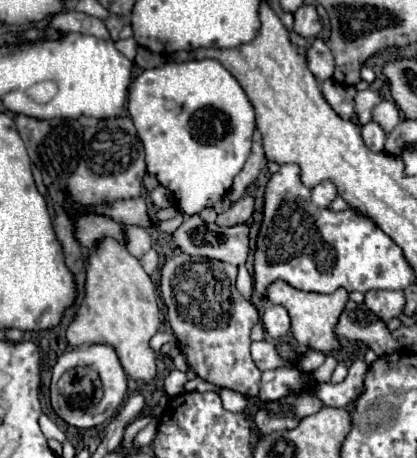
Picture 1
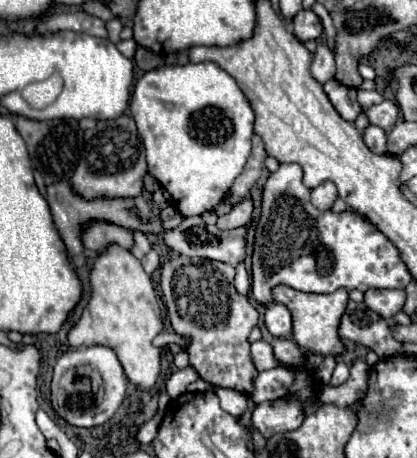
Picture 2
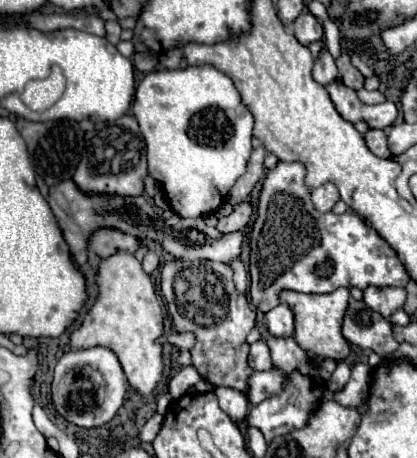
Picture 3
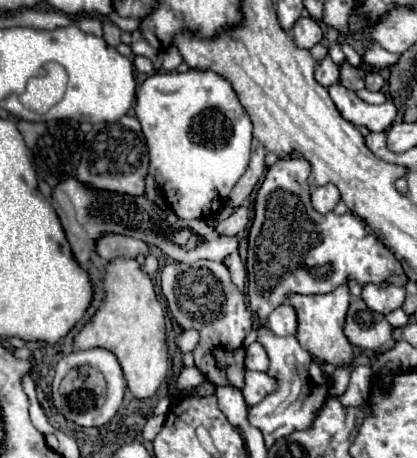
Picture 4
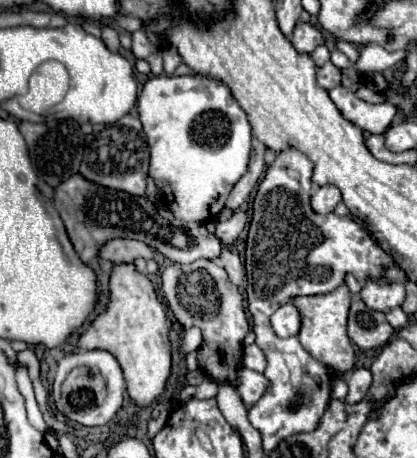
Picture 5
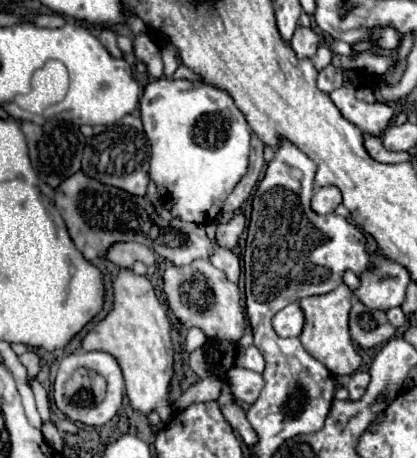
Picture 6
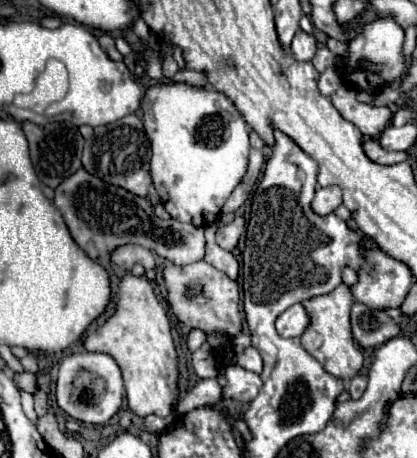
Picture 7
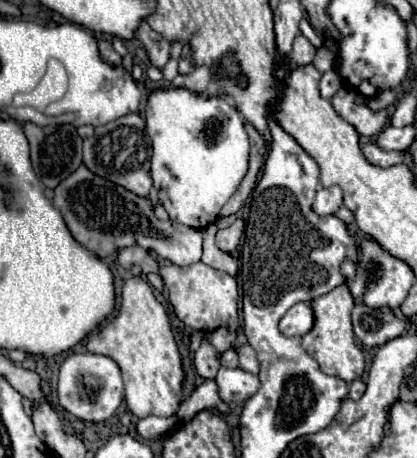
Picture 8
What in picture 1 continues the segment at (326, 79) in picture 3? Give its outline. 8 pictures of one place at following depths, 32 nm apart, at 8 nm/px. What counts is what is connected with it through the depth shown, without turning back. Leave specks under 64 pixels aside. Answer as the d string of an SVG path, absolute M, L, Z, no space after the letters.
M312 38L310 42L312 42L312 46L306 48L308 68L316 76L318 82L324 82L324 80L332 78L332 74L334 74L334 56L322 38Z

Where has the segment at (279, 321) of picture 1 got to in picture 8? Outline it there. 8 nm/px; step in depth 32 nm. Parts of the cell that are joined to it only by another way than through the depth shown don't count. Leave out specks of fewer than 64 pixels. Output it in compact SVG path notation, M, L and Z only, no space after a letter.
M308 302L294 304L286 316L280 320L280 330L284 336L304 336L314 326L312 306Z

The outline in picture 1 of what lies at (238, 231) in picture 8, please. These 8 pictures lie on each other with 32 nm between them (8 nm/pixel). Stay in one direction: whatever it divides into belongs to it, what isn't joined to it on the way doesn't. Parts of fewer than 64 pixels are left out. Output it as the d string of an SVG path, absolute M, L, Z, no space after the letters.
M244 196L236 204L232 204L230 210L226 210L224 214L218 214L216 224L220 224L222 228L244 224L244 222L252 220L252 214L254 214L254 198L252 196Z

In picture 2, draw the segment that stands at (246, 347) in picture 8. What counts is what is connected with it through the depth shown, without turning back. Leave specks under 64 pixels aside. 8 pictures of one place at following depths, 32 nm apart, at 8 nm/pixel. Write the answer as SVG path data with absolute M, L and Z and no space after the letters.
M258 340L252 344L252 362L254 362L256 370L270 370L270 368L278 366L278 362L274 360L274 354L272 354L272 346L264 340Z

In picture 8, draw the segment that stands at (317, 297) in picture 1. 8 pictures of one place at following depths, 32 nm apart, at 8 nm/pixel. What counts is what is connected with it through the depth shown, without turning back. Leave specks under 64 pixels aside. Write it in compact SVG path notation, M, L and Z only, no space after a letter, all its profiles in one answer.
M342 284L334 288L332 292L328 292L326 296L316 298L312 302L312 308L316 314L316 322L314 322L314 328L306 336L302 336L304 350L320 364L320 370L328 376L336 376L344 382L354 382L362 378L364 376L364 354L356 346L354 332L352 332L350 314L354 308L354 300L352 300L348 286Z

